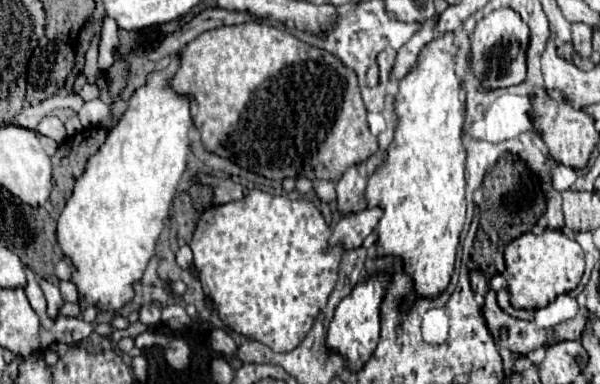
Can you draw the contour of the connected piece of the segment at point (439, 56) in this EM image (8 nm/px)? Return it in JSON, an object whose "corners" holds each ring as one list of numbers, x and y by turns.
{"corners":[[453,32,435,36,423,46,417,58,417,66,399,80,399,92,395,96,395,138,387,148,387,156,379,170,375,170,367,180,367,206,383,208,383,218,379,220,375,232,379,236,379,254,395,254,403,258,405,272,413,278,415,290,407,296,403,308,415,300,415,296,437,296,449,284,455,266,455,252,459,244,459,234,465,222,465,146,461,142,461,130,465,122,465,104,461,100,461,82,453,70,453,60,457,54]]}

